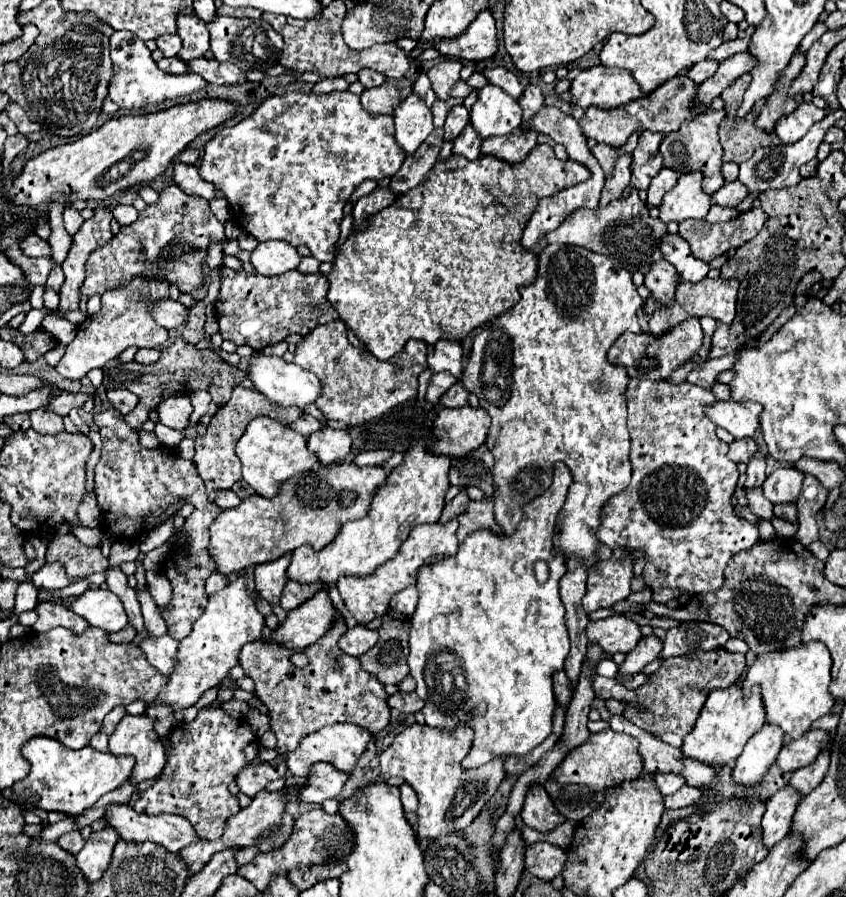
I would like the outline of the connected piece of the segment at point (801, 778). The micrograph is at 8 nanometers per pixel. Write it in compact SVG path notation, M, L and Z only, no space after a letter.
M829 751L821 753L813 765L807 765L805 769L797 769L789 781L789 787L793 787L801 795L809 795L825 777L829 767Z

